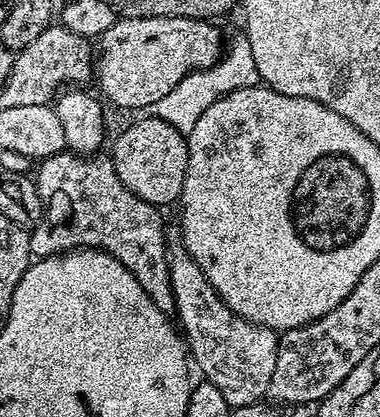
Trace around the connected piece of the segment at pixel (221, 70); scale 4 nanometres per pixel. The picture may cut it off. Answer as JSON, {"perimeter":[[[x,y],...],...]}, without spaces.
{"perimeter":[[[237,34],[230,44],[228,41],[221,59],[216,64],[212,64],[210,68],[203,68],[199,72],[192,72],[187,78],[183,78],[183,82],[179,82],[179,86],[175,86],[171,94],[167,94],[162,100],[153,104],[151,112],[152,115],[163,118],[163,122],[171,122],[175,130],[187,134],[195,130],[195,122],[199,122],[203,110],[207,110],[211,102],[223,98],[228,92],[240,88],[252,88],[258,80],[255,57],[251,54],[249,39],[243,34]]]}

